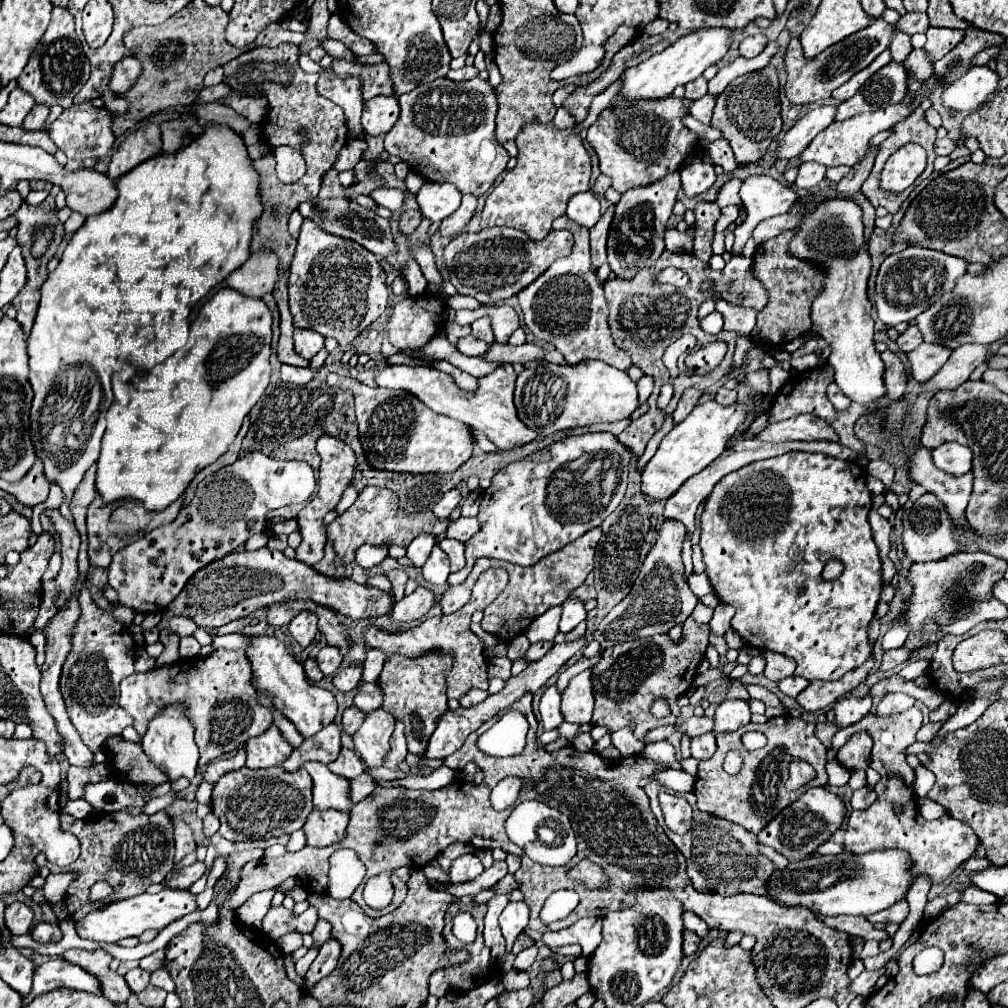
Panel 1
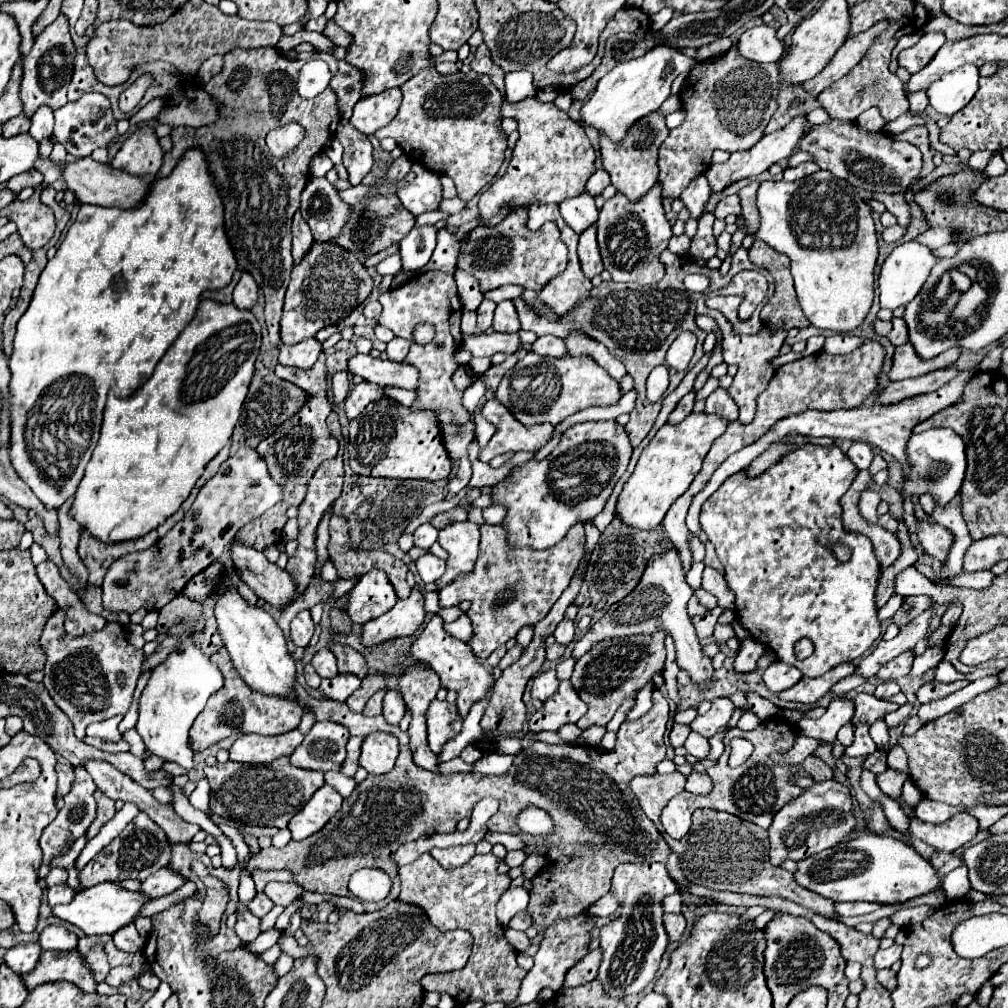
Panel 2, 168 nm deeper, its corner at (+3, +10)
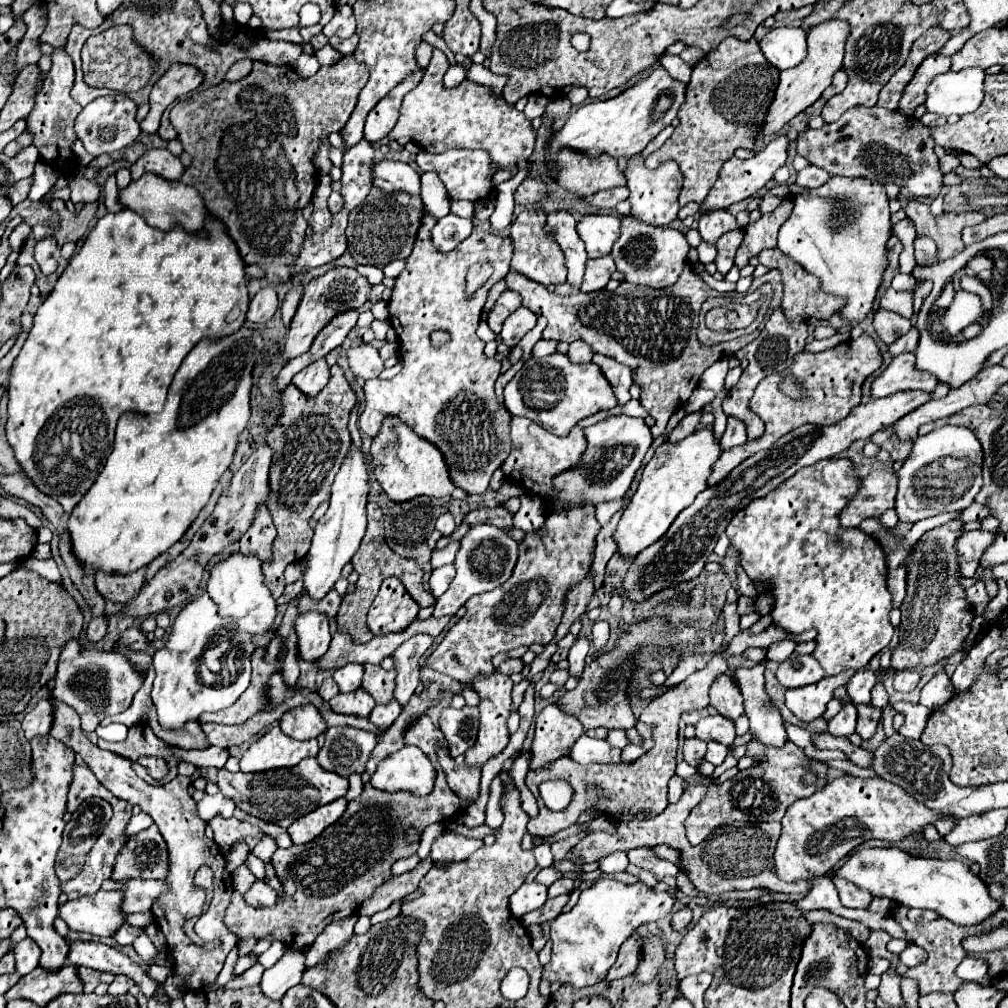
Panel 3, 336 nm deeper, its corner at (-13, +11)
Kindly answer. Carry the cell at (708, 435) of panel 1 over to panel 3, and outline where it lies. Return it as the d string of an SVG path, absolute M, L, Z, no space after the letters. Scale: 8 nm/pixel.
M698 427L694 433L676 443L664 441L644 467L640 485L618 523L618 529L614 533L618 551L626 557L634 557L644 547L656 543L668 531L680 511L692 505L696 495L708 487L708 475L712 473L712 467L720 455L722 447L714 437L712 427Z

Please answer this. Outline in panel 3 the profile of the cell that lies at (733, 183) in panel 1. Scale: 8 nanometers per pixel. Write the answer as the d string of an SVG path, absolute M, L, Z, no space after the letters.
M784 199L784 203L780 203L780 207L776 207L776 211L762 215L760 221L750 223L746 227L746 237L736 253L738 267L744 267L752 255L758 255L764 249L776 247L778 229L788 219L790 211L792 211L792 199Z

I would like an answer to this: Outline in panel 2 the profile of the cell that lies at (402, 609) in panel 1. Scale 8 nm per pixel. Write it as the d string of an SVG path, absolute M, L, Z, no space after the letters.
M414 588L412 596L408 600L398 600L390 612L364 624L360 642L366 648L374 648L374 646L394 640L394 638L412 636L420 628L424 618L426 618L424 596Z

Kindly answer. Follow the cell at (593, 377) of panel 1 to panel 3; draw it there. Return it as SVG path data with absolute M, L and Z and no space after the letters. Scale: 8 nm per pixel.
M552 353L544 359L532 357L524 363L504 387L504 405L512 415L528 417L556 435L566 435L580 419L616 407L616 395L612 395L612 387L608 387L604 373L594 363L576 365L566 355Z

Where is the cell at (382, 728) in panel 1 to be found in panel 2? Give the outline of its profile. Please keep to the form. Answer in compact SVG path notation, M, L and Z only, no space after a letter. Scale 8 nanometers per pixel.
M372 732L364 740L360 766L374 776L388 774L398 758L398 738L386 732Z

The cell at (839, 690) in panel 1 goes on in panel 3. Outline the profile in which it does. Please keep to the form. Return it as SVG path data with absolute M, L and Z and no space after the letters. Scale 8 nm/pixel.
M842 671L840 675L824 677L822 681L806 685L806 687L788 689L786 707L802 721L812 721L826 711L826 705L834 697L834 691L838 687L844 687L852 675L854 675L852 671Z

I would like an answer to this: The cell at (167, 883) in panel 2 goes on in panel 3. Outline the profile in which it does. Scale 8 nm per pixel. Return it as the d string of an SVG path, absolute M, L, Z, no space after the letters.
M132 879L132 881L128 881L126 887L120 887L120 885L108 881L108 883L104 883L104 889L122 891L124 893L122 909L126 913L138 913L138 911L148 911L152 907L152 903L156 901L156 897L160 897L162 893L168 891L168 883L158 881L158 879Z

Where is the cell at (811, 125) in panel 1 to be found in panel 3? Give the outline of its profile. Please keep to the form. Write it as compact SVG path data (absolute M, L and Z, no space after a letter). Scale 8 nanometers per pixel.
M776 135L766 147L762 147L754 157L750 159L738 159L732 157L724 163L714 187L710 189L708 197L704 199L704 203L700 205L702 211L712 211L712 209L728 209L732 203L738 203L750 195L754 195L758 189L762 189L776 173L776 169L780 169L786 163L788 157L788 147L790 147L790 139L788 135Z

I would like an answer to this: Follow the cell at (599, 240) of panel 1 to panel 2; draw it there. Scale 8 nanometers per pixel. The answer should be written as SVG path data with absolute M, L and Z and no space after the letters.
M590 228L590 232L584 232L580 236L578 258L580 258L580 264L582 264L584 276L588 280L592 280L594 276L598 276L604 270L602 260L600 260L600 252L598 252L598 244L596 244L596 230L594 228Z

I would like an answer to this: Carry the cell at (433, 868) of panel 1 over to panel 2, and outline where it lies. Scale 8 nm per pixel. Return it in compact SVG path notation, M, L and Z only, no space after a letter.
M490 852L484 856L476 854L464 866L444 870L430 854L422 854L412 864L400 868L400 880L402 880L402 892L398 896L400 902L420 906L440 932L462 928L474 936L474 946L472 946L472 956L468 960L468 966L456 972L426 974L420 980L420 986L426 992L436 990L440 994L450 994L458 1004L474 1002L474 1000L482 1000L484 1004L512 1002L518 996L520 982L526 976L526 970L522 970L516 964L518 952L504 938L504 928L500 926L494 914L496 902L512 882L510 876L498 874L498 864L500 860Z

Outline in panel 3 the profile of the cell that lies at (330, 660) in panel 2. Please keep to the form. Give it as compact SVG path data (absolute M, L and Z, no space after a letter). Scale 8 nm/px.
M348 663L348 665L340 667L340 671L334 671L332 677L338 683L340 691L354 691L362 683L362 673L364 673L364 669L360 665Z

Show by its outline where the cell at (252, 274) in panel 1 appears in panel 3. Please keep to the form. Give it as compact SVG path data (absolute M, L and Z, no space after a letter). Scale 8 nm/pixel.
M266 287L266 289L260 289L250 305L248 305L248 313L246 313L246 319L252 321L252 323L266 323L278 309L278 297L276 297L276 291L272 287Z

